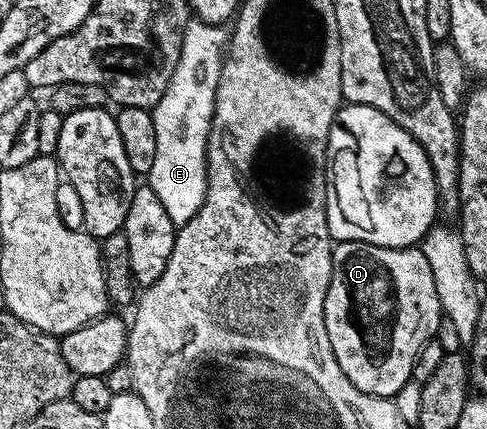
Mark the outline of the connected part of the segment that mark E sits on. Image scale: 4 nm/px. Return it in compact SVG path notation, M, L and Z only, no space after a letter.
M193 17L181 34L181 56L173 70L163 97L152 108L155 121L155 165L151 165L147 186L163 201L167 217L174 225L191 221L203 205L207 185L205 154L212 127L216 87L219 85L227 31L216 23L205 23Z

